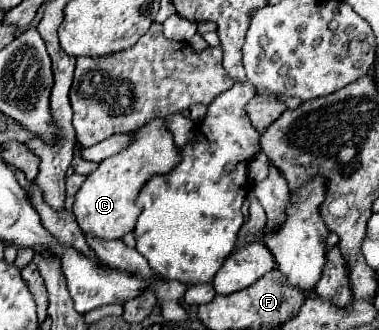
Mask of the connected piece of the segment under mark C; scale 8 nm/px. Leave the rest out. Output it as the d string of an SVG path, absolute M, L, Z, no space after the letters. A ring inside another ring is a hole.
M153 119L137 131L137 141L123 149L121 153L105 159L99 167L87 175L83 187L75 195L73 215L85 235L99 237L103 241L121 239L123 235L135 229L139 207L135 205L135 197L139 195L143 183L155 173L171 171L179 163L179 153L175 149L171 133L165 129L163 119Z

